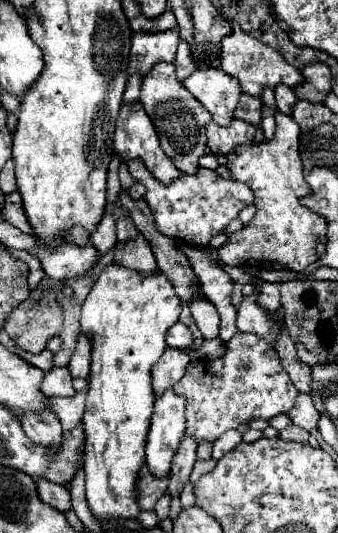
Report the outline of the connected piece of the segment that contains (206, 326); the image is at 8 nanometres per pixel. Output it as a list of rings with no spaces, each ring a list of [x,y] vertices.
[[[193,298],[189,302],[189,308],[191,308],[191,316],[199,332],[203,334],[203,338],[205,340],[217,338],[219,336],[219,314],[215,306],[207,298]]]

